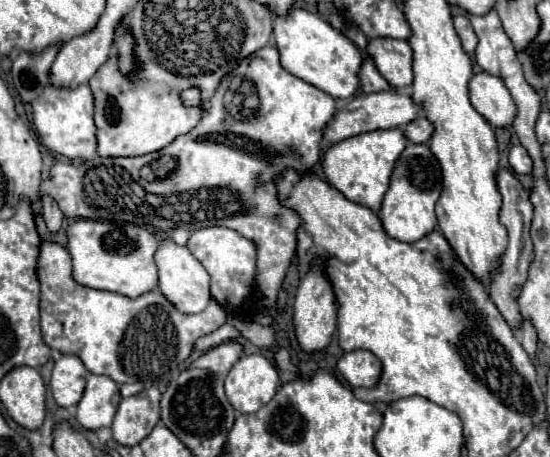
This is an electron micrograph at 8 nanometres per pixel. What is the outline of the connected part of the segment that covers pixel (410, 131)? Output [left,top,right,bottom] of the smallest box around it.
[403,115,433,143]

